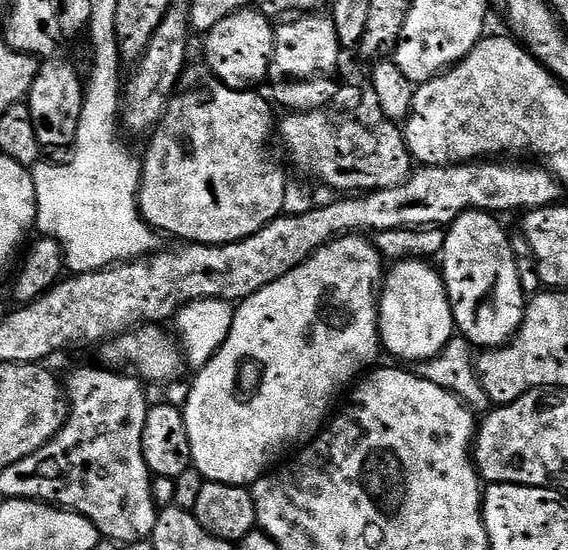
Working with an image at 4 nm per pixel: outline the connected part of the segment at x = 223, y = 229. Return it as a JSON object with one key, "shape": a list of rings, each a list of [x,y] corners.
{"shape":[[[205,65],[187,66],[182,72],[182,79],[178,82],[178,90],[170,98],[170,103],[166,107],[166,114],[162,117],[162,122],[158,124],[156,130],[149,136],[150,148],[146,151],[146,159],[141,160],[142,182],[138,189],[138,210],[141,211],[143,219],[154,228],[155,232],[163,233],[167,231],[170,235],[182,239],[187,244],[205,243],[207,245],[221,245],[223,243],[235,243],[241,239],[247,239],[252,233],[256,233],[267,222],[275,218],[276,210],[274,206],[281,204],[284,199],[284,178],[282,171],[274,164],[274,159],[270,156],[270,134],[275,134],[276,119],[274,123],[274,111],[271,100],[262,95],[257,95],[254,89],[239,89],[229,87],[227,83],[221,83],[215,77],[214,72]]]}

